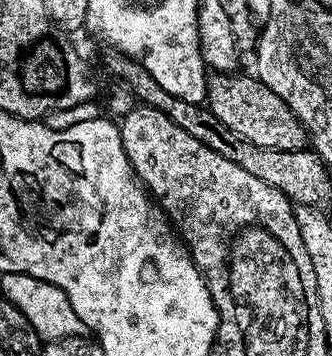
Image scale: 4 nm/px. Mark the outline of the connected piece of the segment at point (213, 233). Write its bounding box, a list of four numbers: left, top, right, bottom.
[119,104,316,334]

